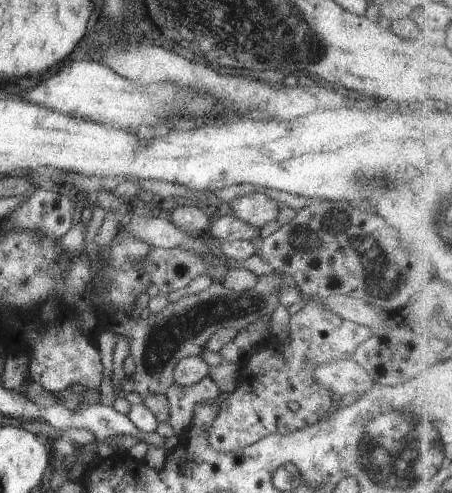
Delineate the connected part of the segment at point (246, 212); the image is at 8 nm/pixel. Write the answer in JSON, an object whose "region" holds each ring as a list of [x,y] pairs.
{"region":[[[251,192],[230,201],[230,208],[222,208],[222,210],[230,210],[230,212],[237,218],[240,218],[240,220],[244,220],[244,222],[248,222],[248,224],[262,229],[262,227],[266,226],[269,222],[278,219],[280,205],[276,200],[266,196],[263,192]]]}

